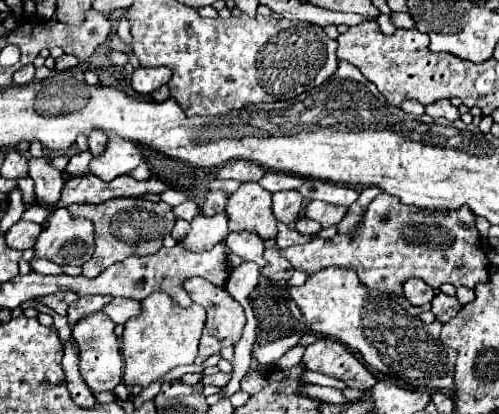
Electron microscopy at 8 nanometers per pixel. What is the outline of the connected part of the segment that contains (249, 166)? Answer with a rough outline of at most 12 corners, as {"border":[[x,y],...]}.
{"border":[[232,161],[218,179],[258,181],[264,169],[250,161]]}

